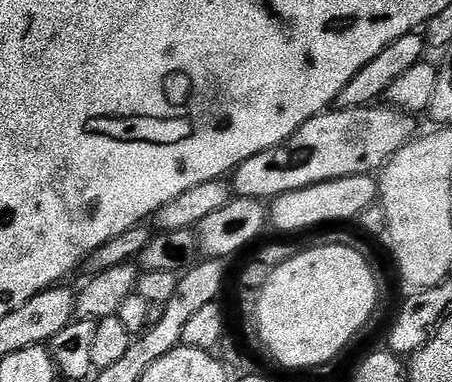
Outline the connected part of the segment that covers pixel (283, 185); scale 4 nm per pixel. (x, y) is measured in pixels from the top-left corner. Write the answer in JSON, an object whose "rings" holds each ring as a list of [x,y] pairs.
{"rings":[[[391,106],[380,107],[336,108],[310,118],[285,144],[246,158],[246,162],[231,173],[233,193],[268,202],[288,191],[302,190],[316,183],[379,173],[388,159],[418,132],[412,121],[415,119],[409,113]]]}

